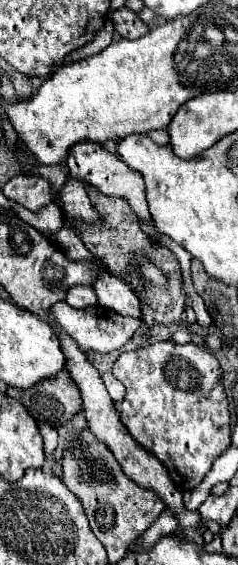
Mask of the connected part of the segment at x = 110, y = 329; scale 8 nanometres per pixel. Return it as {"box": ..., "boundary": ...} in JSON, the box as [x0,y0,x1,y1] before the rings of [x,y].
{"box":[49,301,141,353],"boundary":[[[65,301],[55,303],[49,309],[49,319],[55,321],[69,337],[73,337],[73,341],[79,345],[79,349],[83,353],[87,351],[99,351],[99,353],[109,353],[115,349],[121,349],[131,337],[133,333],[139,329],[141,321],[139,319],[131,319],[131,317],[121,317],[105,307],[99,309],[73,309],[69,307]]]}

